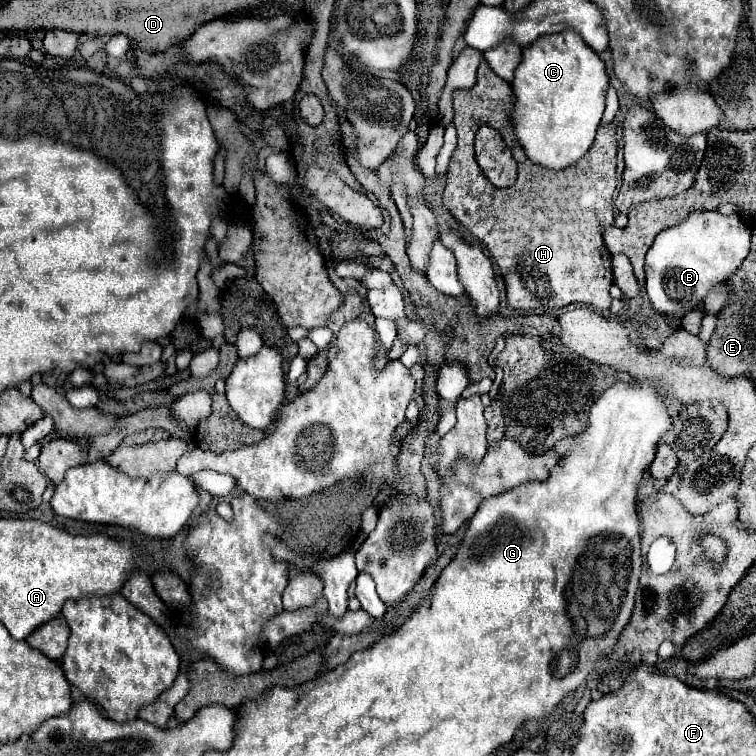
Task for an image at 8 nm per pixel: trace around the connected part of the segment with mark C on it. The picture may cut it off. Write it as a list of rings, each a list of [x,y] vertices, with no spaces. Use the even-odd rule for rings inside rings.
[[[576,31],[544,35],[522,49],[522,61],[512,81],[512,91],[516,95],[512,117],[516,137],[530,161],[548,169],[574,165],[594,141],[608,87],[610,79],[602,59]]]

